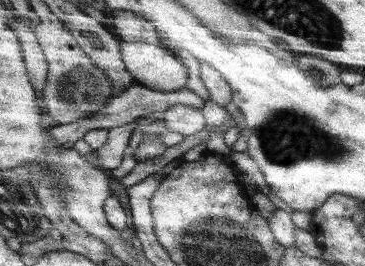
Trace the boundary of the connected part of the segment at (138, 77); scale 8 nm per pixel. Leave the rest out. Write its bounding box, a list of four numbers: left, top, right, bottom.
[120,40,188,92]

